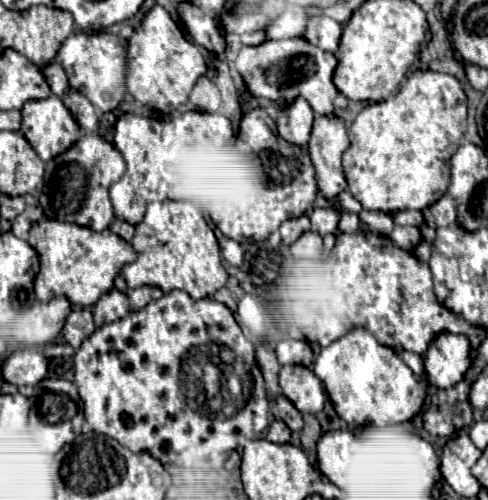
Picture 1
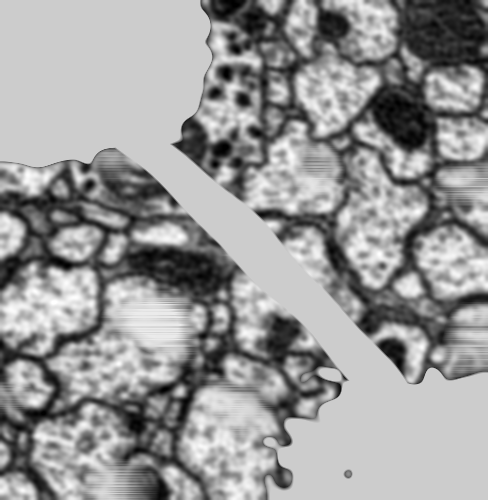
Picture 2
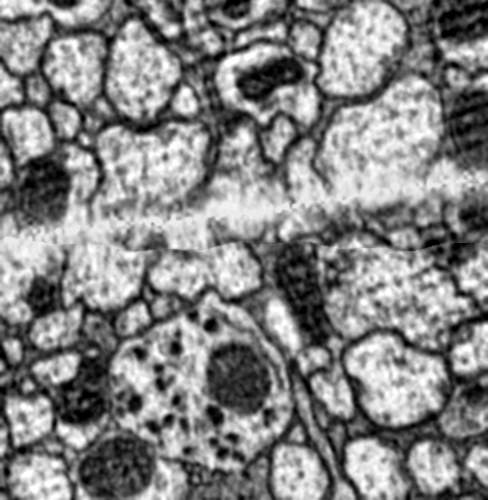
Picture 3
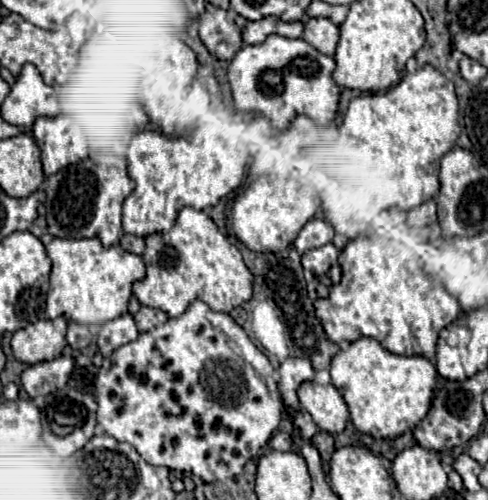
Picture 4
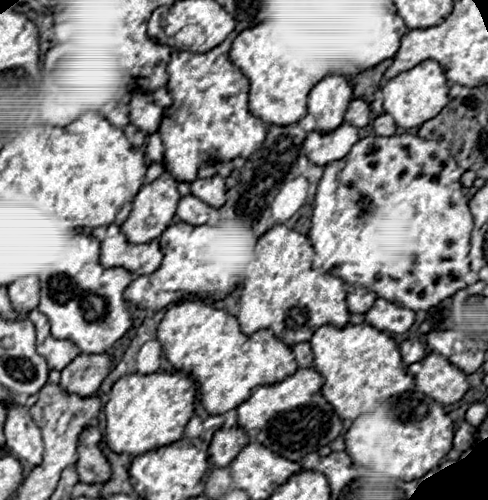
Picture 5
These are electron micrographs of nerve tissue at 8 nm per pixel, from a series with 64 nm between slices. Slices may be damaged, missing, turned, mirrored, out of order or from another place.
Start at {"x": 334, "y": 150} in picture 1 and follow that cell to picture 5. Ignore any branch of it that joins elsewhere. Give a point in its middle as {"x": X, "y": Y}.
{"x": 154, "y": 206}

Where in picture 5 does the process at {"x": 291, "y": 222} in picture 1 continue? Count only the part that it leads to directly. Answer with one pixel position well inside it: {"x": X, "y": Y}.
{"x": 192, "y": 209}

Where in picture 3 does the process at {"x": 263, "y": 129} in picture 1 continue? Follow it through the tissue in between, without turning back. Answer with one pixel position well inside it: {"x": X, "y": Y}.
{"x": 246, "y": 193}

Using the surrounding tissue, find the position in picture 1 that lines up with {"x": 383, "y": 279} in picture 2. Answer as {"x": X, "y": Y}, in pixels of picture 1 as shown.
{"x": 215, "y": 123}

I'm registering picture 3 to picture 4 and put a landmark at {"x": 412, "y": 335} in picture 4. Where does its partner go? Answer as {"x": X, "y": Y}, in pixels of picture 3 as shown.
{"x": 426, "y": 328}

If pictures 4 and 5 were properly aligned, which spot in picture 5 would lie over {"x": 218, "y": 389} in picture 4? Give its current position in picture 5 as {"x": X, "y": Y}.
{"x": 374, "y": 204}

